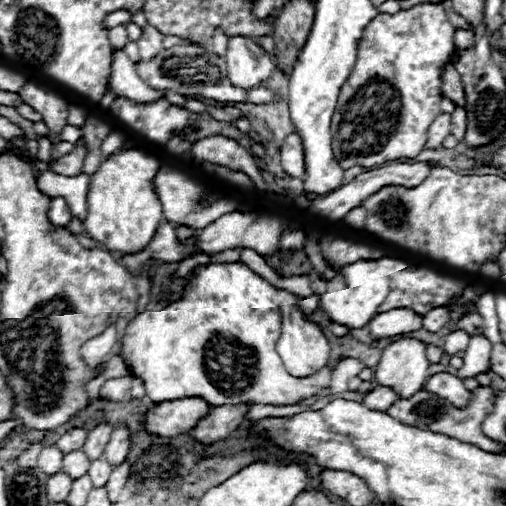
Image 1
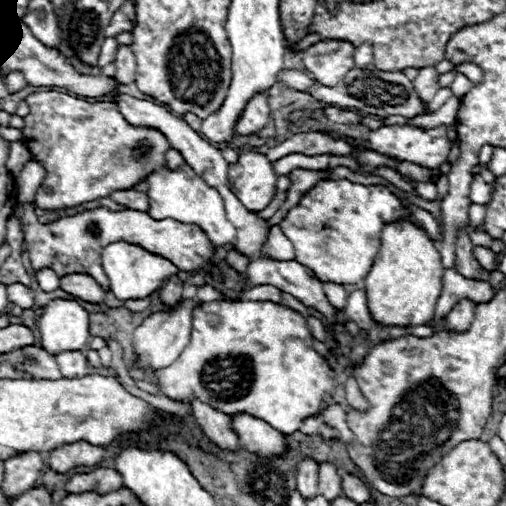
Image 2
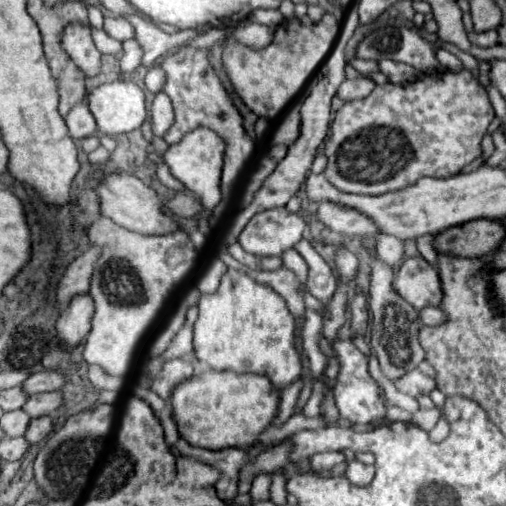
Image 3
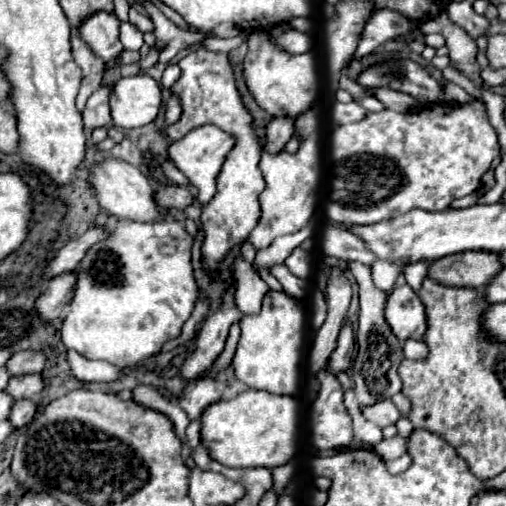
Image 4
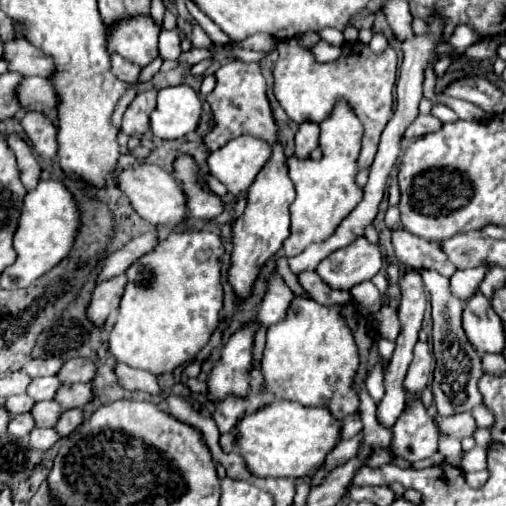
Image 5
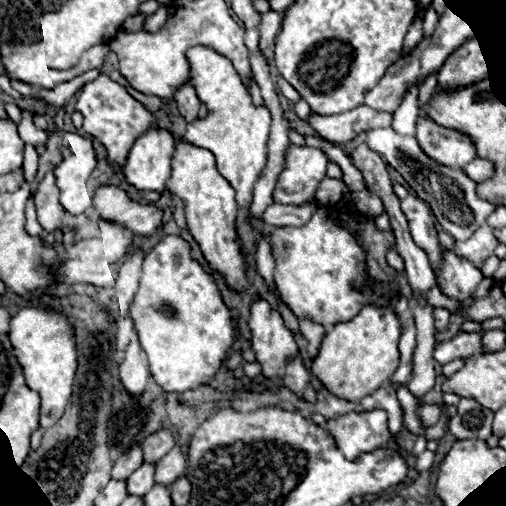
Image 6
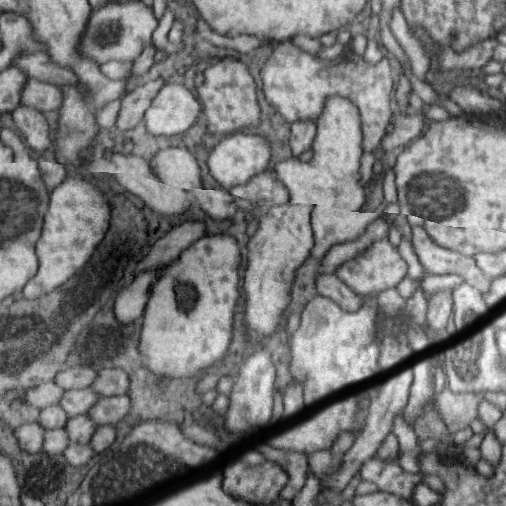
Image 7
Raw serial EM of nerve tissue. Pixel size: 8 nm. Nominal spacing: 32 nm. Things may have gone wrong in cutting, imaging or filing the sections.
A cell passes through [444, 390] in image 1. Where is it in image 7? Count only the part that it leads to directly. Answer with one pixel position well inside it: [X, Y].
[119, 32]

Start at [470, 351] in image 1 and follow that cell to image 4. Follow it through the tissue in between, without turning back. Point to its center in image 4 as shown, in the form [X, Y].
[144, 24]

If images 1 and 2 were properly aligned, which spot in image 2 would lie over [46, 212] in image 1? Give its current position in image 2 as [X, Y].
[474, 317]

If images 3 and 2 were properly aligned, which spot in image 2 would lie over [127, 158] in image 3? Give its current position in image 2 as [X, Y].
[114, 331]

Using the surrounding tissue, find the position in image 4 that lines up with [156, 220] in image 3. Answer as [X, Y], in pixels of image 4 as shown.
[152, 211]

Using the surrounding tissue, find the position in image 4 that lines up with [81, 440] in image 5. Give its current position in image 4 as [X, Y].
[41, 430]

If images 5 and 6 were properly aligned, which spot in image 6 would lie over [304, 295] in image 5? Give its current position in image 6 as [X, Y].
[282, 231]

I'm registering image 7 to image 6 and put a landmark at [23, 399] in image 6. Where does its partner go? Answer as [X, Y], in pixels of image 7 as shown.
[22, 256]

